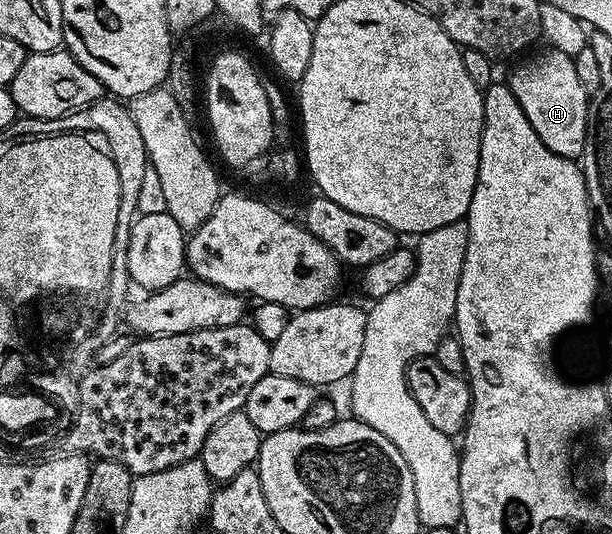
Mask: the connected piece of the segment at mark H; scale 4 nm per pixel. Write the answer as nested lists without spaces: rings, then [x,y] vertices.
[[[554,48],[548,50],[515,67],[507,85],[542,143],[558,155],[578,159],[587,139],[587,114],[591,109],[589,95],[579,82],[573,56]]]

